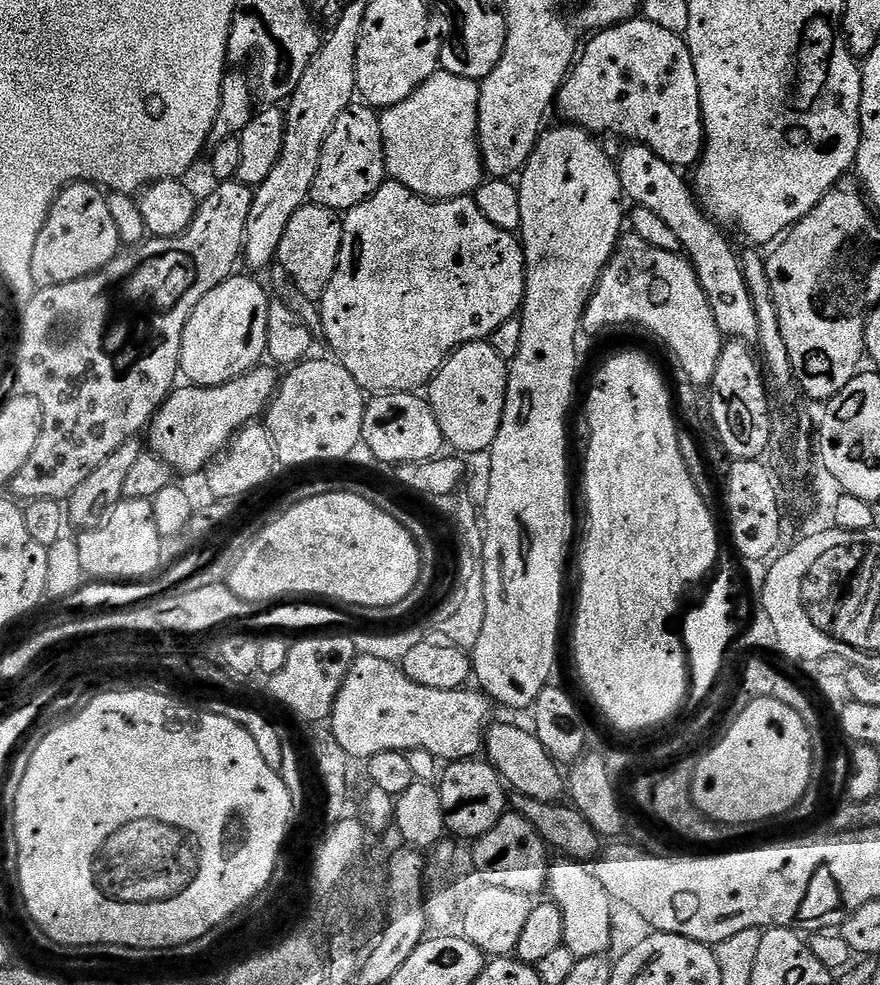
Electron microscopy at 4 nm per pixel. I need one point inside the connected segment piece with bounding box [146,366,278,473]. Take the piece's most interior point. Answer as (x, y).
(194, 425)

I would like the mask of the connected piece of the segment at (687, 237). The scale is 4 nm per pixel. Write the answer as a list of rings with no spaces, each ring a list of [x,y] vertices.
[[[629,143],[621,151],[618,167],[624,196],[629,201],[632,199],[633,205],[658,214],[658,218],[674,230],[674,238],[678,238],[683,255],[696,267],[721,332],[737,340],[755,342],[758,338],[758,318],[754,318],[754,302],[746,286],[740,256],[724,237],[725,229],[704,211],[693,185],[689,181],[687,184],[677,169],[658,158],[658,154],[651,152],[644,144]]]

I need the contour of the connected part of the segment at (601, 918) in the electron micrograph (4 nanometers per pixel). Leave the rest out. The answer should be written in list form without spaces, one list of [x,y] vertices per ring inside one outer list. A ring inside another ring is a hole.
[[[560,858],[549,867],[547,891],[552,892],[551,903],[562,910],[564,919],[563,947],[570,950],[577,960],[605,955],[611,946],[610,904],[602,882],[587,863]]]

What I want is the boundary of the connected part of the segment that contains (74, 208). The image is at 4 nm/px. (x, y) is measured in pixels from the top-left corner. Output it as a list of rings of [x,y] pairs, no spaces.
[[[70,184],[56,196],[46,222],[36,236],[30,274],[37,289],[74,282],[102,271],[121,251],[118,226],[114,226],[107,195],[94,184]]]

